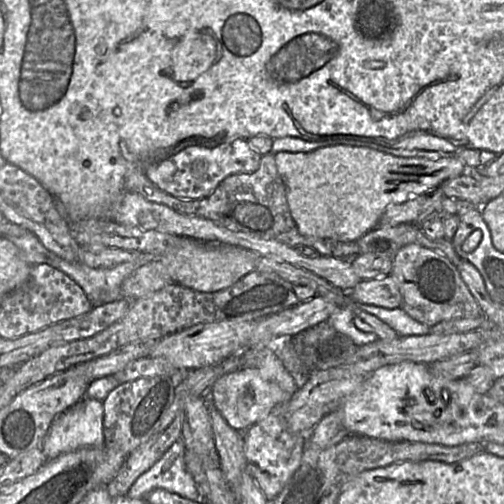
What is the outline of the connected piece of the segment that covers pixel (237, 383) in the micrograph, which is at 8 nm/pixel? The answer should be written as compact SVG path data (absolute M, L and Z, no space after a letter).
M251 368L220 377L210 390L209 398L233 429L246 431L266 418L275 406L289 401L290 395L277 384L264 380L258 370Z

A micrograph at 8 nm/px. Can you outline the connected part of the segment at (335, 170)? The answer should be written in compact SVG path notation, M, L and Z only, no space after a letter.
M331 144L312 152L278 152L274 155L277 170L285 187L291 216L303 236L329 241L354 242L369 230L376 229L385 210L412 197L440 187L446 180L459 177L468 168L456 156L438 160L401 158L365 145Z

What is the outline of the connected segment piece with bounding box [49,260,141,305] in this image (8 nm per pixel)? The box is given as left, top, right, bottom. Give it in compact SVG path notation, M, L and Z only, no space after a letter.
M49 261L53 266L78 283L94 305L123 299L121 285L126 277L141 265L124 262L113 268L91 268L81 262Z

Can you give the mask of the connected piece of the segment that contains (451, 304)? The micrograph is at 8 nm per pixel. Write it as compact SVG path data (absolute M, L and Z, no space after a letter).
M418 244L402 247L393 259L390 276L399 284L402 294L401 308L410 317L428 327L442 321L477 318L483 315L457 267L445 256L431 249Z

